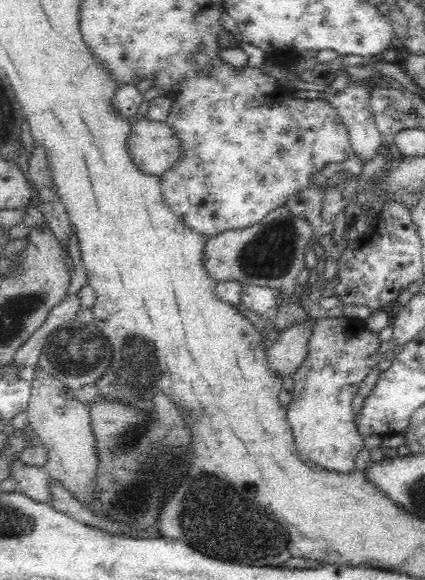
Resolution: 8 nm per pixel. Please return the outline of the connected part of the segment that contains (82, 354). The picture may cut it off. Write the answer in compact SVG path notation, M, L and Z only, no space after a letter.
M73 320L51 332L46 337L42 354L37 361L40 369L73 390L95 383L96 379L100 379L100 375L104 375L106 367L112 360L112 347L98 326L95 324L85 325Z

